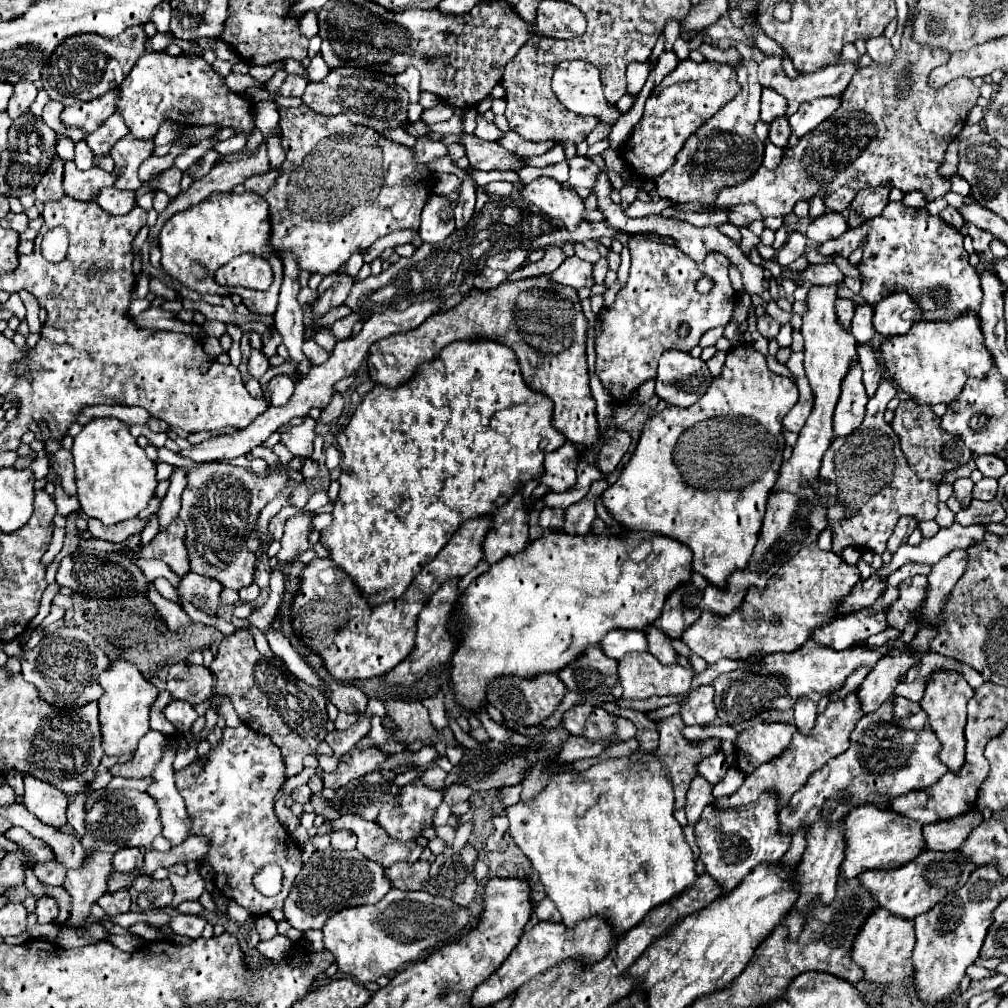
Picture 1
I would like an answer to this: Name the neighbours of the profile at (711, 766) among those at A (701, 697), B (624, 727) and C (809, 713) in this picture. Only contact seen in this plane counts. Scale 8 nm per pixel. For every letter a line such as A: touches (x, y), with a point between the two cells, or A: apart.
A: apart
B: apart
C: apart

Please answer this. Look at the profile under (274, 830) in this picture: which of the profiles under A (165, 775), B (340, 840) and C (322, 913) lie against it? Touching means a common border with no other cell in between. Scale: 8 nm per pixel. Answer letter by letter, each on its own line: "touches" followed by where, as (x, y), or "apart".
A: touches (184, 802)
B: apart
C: touches (292, 886)

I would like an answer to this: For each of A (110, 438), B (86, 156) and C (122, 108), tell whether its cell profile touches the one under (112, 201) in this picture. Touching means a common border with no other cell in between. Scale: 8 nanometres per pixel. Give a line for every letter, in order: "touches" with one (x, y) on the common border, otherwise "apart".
A: apart
B: apart
C: apart

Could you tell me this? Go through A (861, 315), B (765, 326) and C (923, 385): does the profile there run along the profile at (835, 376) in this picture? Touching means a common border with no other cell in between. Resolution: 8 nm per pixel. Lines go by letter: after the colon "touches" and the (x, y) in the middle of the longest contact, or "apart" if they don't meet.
A: touches (853, 337)
B: apart
C: apart

